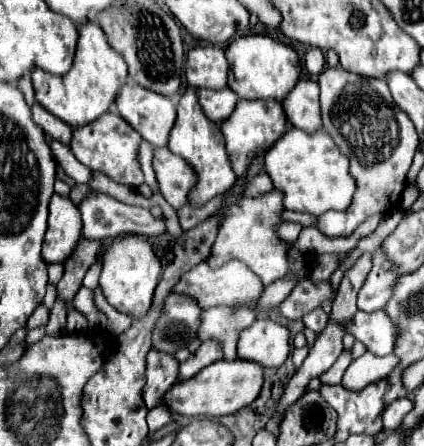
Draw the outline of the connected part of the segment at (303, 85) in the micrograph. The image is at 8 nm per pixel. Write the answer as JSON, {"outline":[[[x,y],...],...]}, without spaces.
{"outline":[[[301,79],[299,85],[287,95],[283,101],[283,109],[293,127],[315,133],[323,127],[321,123],[321,107],[319,107],[319,85],[313,79]]]}

